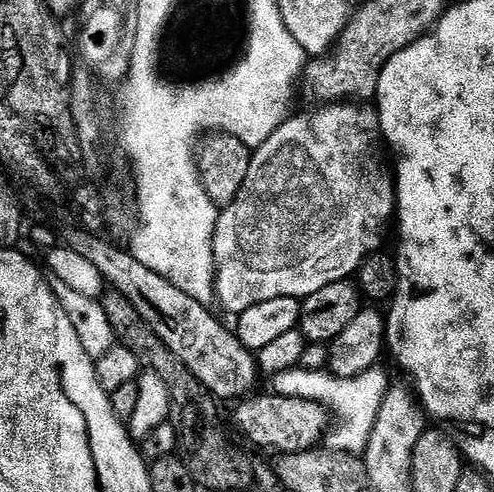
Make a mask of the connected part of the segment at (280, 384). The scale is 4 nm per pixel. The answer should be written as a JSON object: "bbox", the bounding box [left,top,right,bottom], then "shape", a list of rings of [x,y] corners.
{"bbox":[276,367,389,455],"shape":[[[291,367],[283,370],[285,372],[277,377],[276,392],[282,397],[303,398],[314,403],[338,407],[339,415],[346,424],[342,450],[351,455],[358,455],[357,453],[367,448],[369,443],[372,444],[376,423],[382,416],[389,395],[388,375],[381,370],[381,367],[371,368],[353,378],[340,378],[326,372],[323,374],[305,368]]]}

